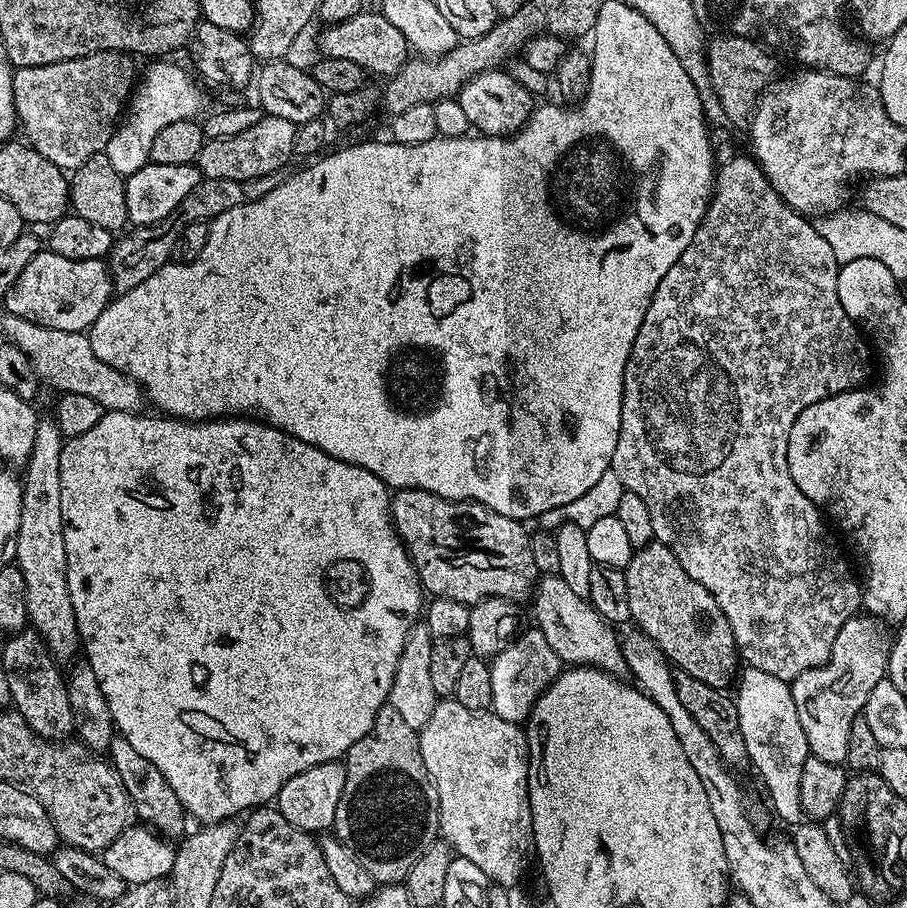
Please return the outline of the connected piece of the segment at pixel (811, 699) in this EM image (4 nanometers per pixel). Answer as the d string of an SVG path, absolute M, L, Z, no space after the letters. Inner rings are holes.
M867 614L850 617L838 632L826 663L798 674L798 678L791 681L794 707L806 733L809 753L822 758L822 762L845 763L850 728L856 716L863 713L870 690L885 679L890 640L880 628L883 628L881 621Z

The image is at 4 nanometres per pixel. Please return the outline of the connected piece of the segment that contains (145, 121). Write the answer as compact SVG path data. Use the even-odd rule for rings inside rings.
M160 58L149 63L152 65L145 72L143 69L126 105L126 111L113 130L110 142L106 142L104 147L102 155L122 177L126 178L142 170L142 166L149 163L150 146L154 146L155 136L166 126L201 115L200 92L192 85L193 73L187 67L179 68L176 64L167 64L168 62L167 59Z

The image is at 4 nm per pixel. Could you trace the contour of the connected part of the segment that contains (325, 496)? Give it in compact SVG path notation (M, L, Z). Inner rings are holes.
M105 412L105 413L104 413L104 416L103 416L103 418L102 418L102 419L101 419L101 420L99 420L99 422L98 422L98 423L96 423L96 425L95 425L95 426L93 426L93 428L92 428L92 429L91 429L91 430L86 430L86 434L78 434L78 436L77 436L77 437L74 437L74 438L72 438L72 439L69 439L69 440L68 440L68 441L67 441L67 443L65 443L65 446L64 446L64 449L63 449L63 450L62 450L62 454L61 454L61 455L60 455L60 474L61 474L61 482L60 482L60 485L61 485L61 486L62 486L62 526L63 526L63 527L64 527L64 545L65 545L65 546L66 546L66 586L67 586L67 587L68 587L68 589L69 589L69 590L70 590L70 602L71 602L71 603L72 603L72 605L73 605L73 606L74 606L74 618L75 618L75 619L76 619L76 629L77 629L77 630L78 630L78 634L79 634L79 635L80 635L80 643L81 643L81 645L82 645L82 656L83 656L83 659L85 659L85 660L87 660L87 661L88 661L88 665L89 665L89 666L90 666L90 670L94 670L94 678L98 678L98 686L102 686L102 694L103 694L103 695L104 695L104 697L105 697L105 698L106 698L106 706L110 706L110 714L111 714L111 715L112 715L112 722L113 722L113 725L114 725L114 728L115 728L115 731L116 731L116 732L117 732L117 733L119 733L119 735L121 735L121 736L123 736L123 737L124 737L124 740L125 740L125 741L126 741L126 742L130 742L130 746L134 746L134 750L138 750L138 754L142 754L142 758L146 758L146 762L152 762L152 763L153 763L153 764L154 764L154 766L156 766L156 767L157 767L157 768L158 768L158 770L160 770L160 771L161 771L161 772L162 772L162 778L166 778L166 782L168 782L168 783L169 783L169 784L170 784L170 790L174 790L174 794L178 794L178 802L182 802L182 806L183 806L183 807L184 807L184 811L185 811L185 813L187 813L187 815L188 815L188 816L189 816L189 817L191 817L191 819L192 819L192 816L193 816L193 818L194 818L194 819L196 819L196 820L197 820L197 821L196 821L196 822L195 822L195 823L196 823L196 824L197 824L197 825L200 825L200 826L207 826L207 825L209 825L209 824L217 824L217 823L218 823L218 822L222 822L222 821L223 821L223 820L231 820L231 819L233 819L233 818L236 818L236 817L239 817L239 815L238 815L238 814L239 814L239 812L241 812L241 814L244 814L244 813L247 813L247 812L248 812L248 811L249 811L249 810L255 810L255 809L257 809L257 808L259 808L259 807L261 807L261 806L264 806L264 805L267 805L267 804L268 804L268 803L269 803L269 802L272 802L272 801L275 801L275 799L276 799L276 796L277 796L277 795L278 795L278 794L279 794L279 792L280 792L280 791L281 791L281 790L282 790L282 786L286 786L286 782L287 782L287 781L288 781L288 780L289 780L289 779L290 779L290 778L294 778L294 774L302 774L302 770L310 770L310 766L318 766L318 765L319 765L319 764L321 764L321 763L322 763L322 762L330 762L330 761L331 761L331 760L340 760L340 759L341 759L341 757L343 757L343 756L344 756L344 755L345 755L345 754L347 754L347 753L348 753L348 751L349 751L349 750L350 750L350 746L354 746L354 742L358 742L358 738L362 738L362 737L363 737L363 736L364 736L364 735L366 735L366 734L367 734L367 732L369 732L369 731L370 731L370 730L371 730L371 728L372 728L372 726L373 726L373 724L375 724L375 723L376 723L376 715L377 715L377 714L378 714L378 710L379 710L379 709L380 709L380 708L381 708L381 706L383 706L383 704L386 704L386 703L388 703L388 695L389 695L389 694L390 694L390 686L391 686L391 685L392 685L392 683L393 683L393 682L394 682L394 670L398 670L398 658L399 658L399 657L400 657L400 655L401 655L401 654L402 654L402 650L403 650L403 649L404 649L404 643L405 643L405 642L406 642L406 638L407 638L407 637L408 637L408 634L409 634L409 632L411 632L411 631L412 631L412 629L413 629L413 627L414 627L414 625L415 625L415 624L416 624L416 623L417 623L417 621L419 621L419 620L420 620L420 619L421 619L421 616L422 616L422 600L421 600L421 604L420 604L420 596L421 596L421 597L422 597L422 589L421 589L421 586L420 586L420 579L419 579L419 578L418 578L418 574L417 574L417 573L416 573L416 568L415 568L415 566L414 566L414 565L413 565L413 564L412 564L412 560L411 560L411 558L409 558L409 556L408 556L408 549L407 549L407 547L406 547L406 545L405 545L405 543L404 543L404 541L403 541L403 540L401 540L401 538L400 538L400 535L398 535L398 533L397 533L397 532L396 532L396 525L395 525L395 524L393 524L393 523L392 523L392 509L391 509L391 507L390 507L390 489L389 489L389 487L388 487L388 485L386 485L386 484L384 484L384 483L383 483L383 482L381 482L381 480L379 480L379 479L378 479L378 477L377 477L377 476L375 476L375 475L374 475L374 474L370 474L370 470L362 470L362 469L361 469L361 468L359 468L359 467L358 467L358 466L354 466L354 465L353 465L353 464L347 464L347 463L346 463L346 462L342 462L342 461L341 461L341 460L339 460L339 459L338 459L338 458L334 458L334 457L333 457L333 456L331 456L331 455L330 455L330 454L326 454L326 453L325 453L325 452L323 452L323 451L322 451L322 450L318 450L318 449L317 449L317 448L315 448L315 447L314 447L314 446L310 446L310 445L309 445L309 444L307 444L307 443L306 443L306 442L302 442L302 441L301 441L301 440L299 440L299 439L298 439L298 438L294 438L294 437L293 437L293 436L291 436L291 435L290 435L290 434L286 434L286 433L285 433L285 432L283 432L283 431L282 431L282 430L278 430L278 429L277 429L277 428L274 428L274 427L272 427L272 425L271 425L271 424L265 424L265 423L263 423L263 422L261 422L261 421L259 421L259 420L257 420L257 419L255 419L255 418L221 418L221 419L219 419L219 420L201 420L201 421L199 421L199 422L193 422L193 421L190 421L190 420L177 420L177 419L175 419L175 418L165 418L165 417L164 417L164 416L163 416L163 415L160 415L160 414L151 414L151 415L152 415L152 416L144 416L144 415L145 415L145 414L141 414L141 413L140 413L140 412Z

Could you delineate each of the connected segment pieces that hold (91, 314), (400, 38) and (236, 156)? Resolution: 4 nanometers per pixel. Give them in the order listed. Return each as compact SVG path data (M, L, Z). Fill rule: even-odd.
M42 250L34 258L30 258L26 270L18 274L18 282L10 286L2 304L3 307L8 307L5 308L7 315L26 318L26 322L34 322L38 326L46 326L54 330L87 333L95 325L98 314L104 312L104 307L110 303L113 296L112 275L108 273L107 263L103 259L75 260L62 258L62 254Z
M361 10L355 16L346 18L346 22L327 25L323 30L325 32L320 32L318 39L319 51L325 57L346 58L347 61L356 62L373 77L374 75L381 78L392 76L410 59L406 38L379 10L373 12Z
M264 114L254 126L250 126L250 130L242 130L242 134L234 138L207 141L198 161L201 177L206 180L257 180L271 172L280 172L283 164L293 159L297 127L294 122L286 122L286 118Z

